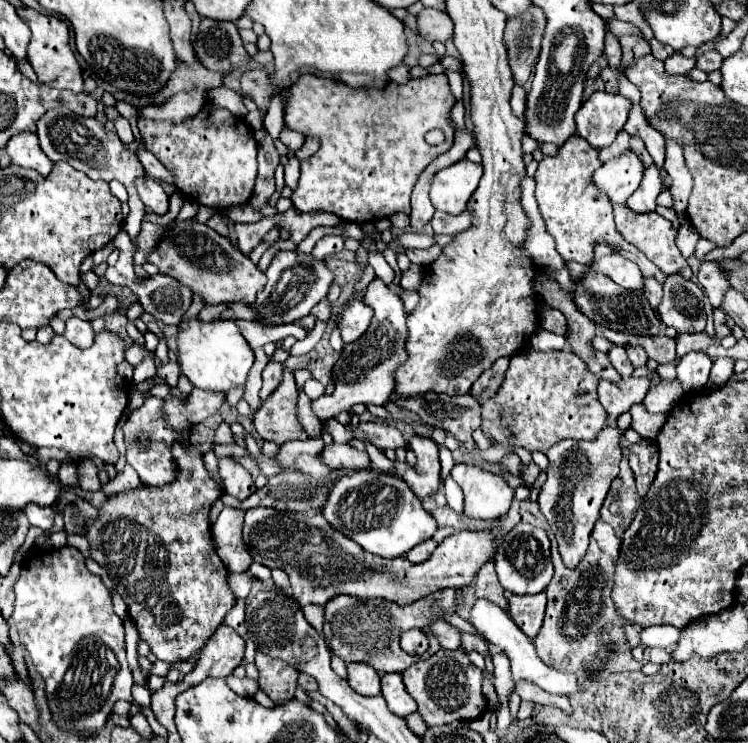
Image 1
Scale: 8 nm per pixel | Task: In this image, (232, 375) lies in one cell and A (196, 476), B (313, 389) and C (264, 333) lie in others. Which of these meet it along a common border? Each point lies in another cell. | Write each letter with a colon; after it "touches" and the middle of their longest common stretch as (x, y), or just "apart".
A: apart
B: apart
C: touches (242, 336)

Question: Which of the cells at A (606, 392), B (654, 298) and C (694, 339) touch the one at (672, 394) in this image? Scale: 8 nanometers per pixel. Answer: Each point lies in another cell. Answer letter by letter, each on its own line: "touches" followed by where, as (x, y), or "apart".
A: touches (646, 394)
B: apart
C: apart

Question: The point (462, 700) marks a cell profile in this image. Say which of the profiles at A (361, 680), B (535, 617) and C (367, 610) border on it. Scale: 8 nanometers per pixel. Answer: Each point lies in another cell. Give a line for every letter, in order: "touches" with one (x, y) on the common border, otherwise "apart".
A: apart
B: apart
C: touches (421, 660)

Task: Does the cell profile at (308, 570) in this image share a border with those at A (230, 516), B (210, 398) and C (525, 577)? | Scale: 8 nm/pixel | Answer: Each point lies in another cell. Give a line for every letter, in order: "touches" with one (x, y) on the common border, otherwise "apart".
A: touches (242, 538)
B: apart
C: touches (495, 551)

